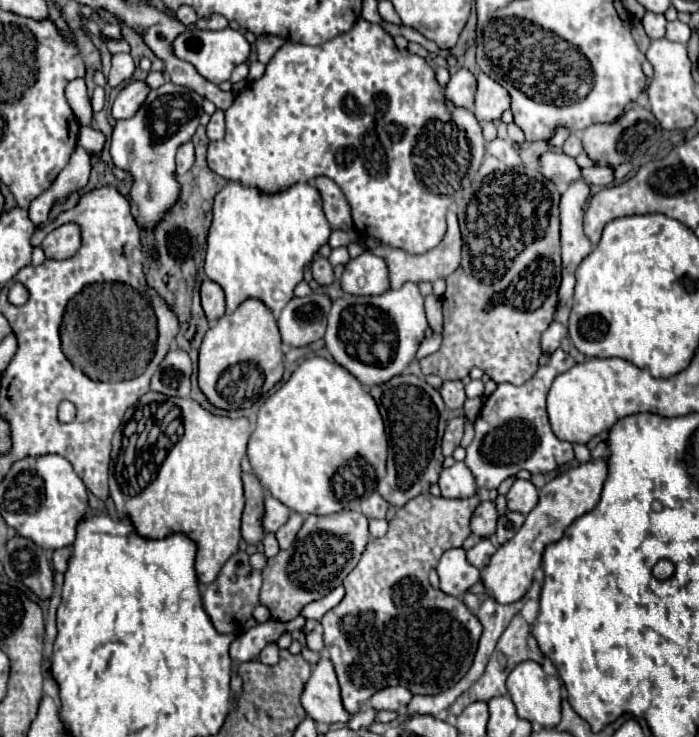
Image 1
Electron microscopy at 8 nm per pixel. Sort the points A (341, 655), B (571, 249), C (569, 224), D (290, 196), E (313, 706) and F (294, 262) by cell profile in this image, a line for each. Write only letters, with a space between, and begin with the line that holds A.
A
B C
D F
E

